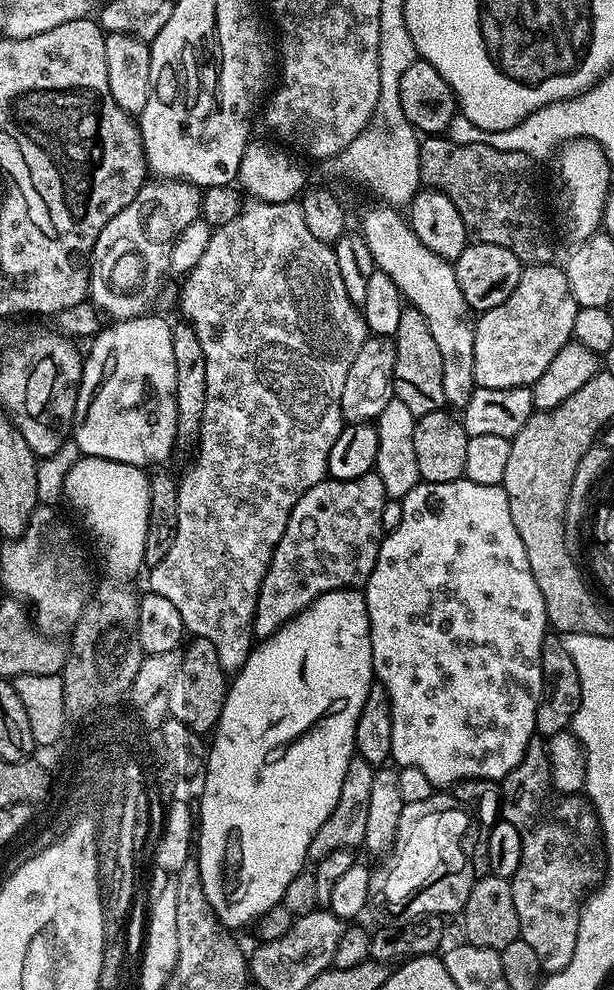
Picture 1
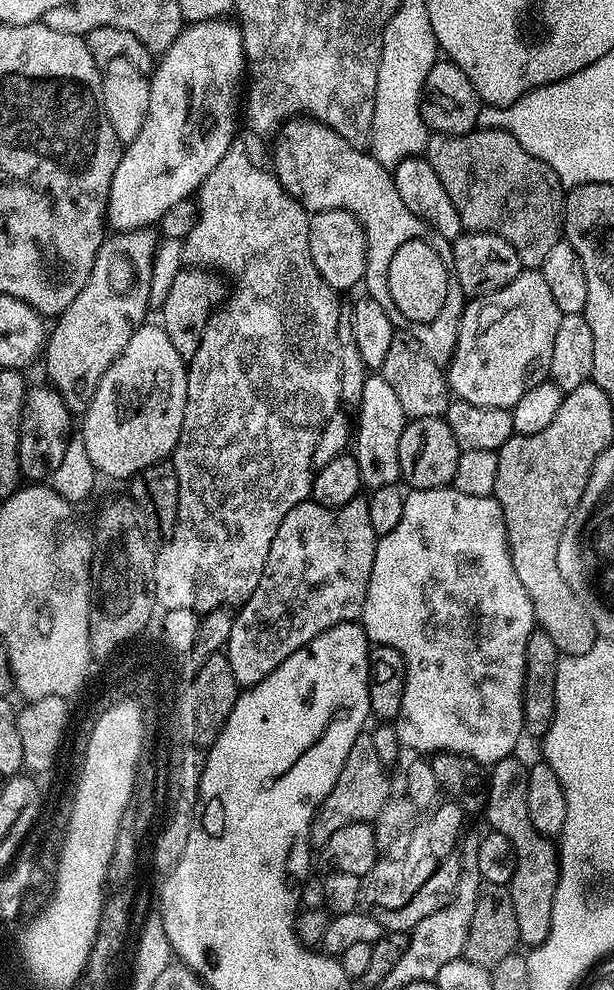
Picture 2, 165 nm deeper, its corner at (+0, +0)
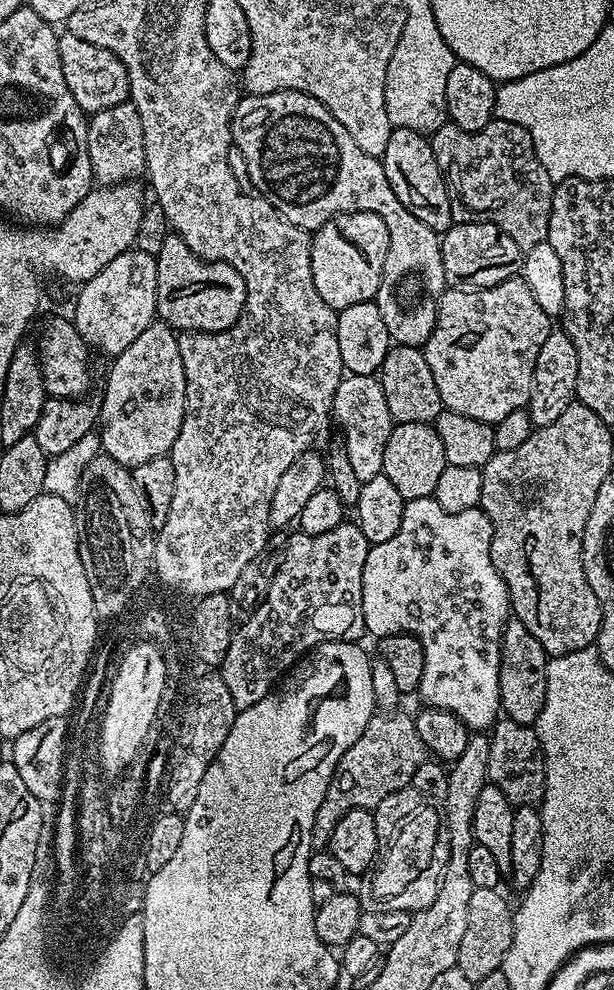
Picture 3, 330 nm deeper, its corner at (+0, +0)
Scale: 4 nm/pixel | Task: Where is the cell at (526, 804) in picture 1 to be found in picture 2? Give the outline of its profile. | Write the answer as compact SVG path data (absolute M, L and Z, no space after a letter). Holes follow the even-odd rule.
M515 755L507 756L491 765L487 773L488 801L484 804L483 819L488 819L488 828L498 834L506 834L514 846L516 865L514 878L508 883L507 890L514 902L514 918L518 918L520 944L533 949L550 934L550 910L554 902L554 890L558 886L560 857L558 848L549 837L542 835L528 817L526 806L526 786L528 768Z

